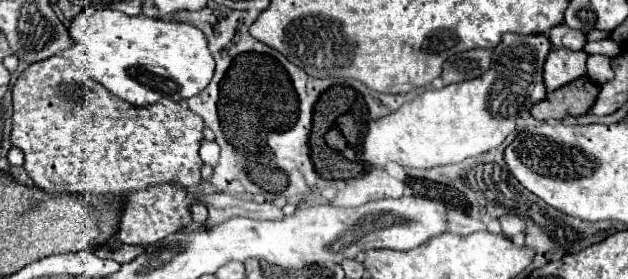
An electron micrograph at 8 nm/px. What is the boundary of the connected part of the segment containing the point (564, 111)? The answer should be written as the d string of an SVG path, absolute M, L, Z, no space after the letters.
M579 77L565 87L547 93L547 99L533 105L531 115L537 121L561 121L565 117L585 115L599 93L599 85L589 77Z

